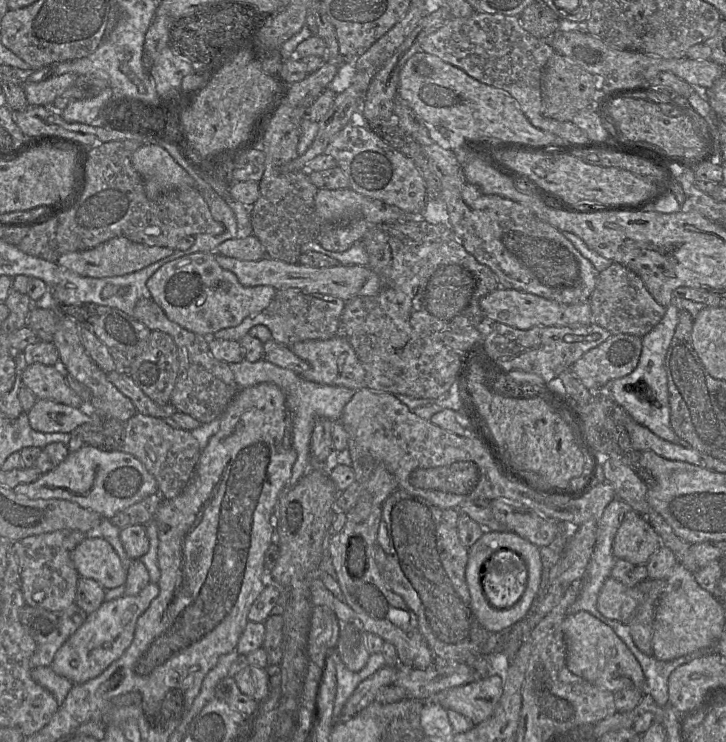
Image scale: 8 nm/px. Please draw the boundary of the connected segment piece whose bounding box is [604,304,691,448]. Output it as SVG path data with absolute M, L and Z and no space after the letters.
M670 304L662 320L642 337L642 352L637 367L630 374L617 378L607 384L604 391L622 406L639 424L647 427L660 438L685 448L689 443L680 438L670 423L668 380L665 369L665 357L679 322L679 309Z

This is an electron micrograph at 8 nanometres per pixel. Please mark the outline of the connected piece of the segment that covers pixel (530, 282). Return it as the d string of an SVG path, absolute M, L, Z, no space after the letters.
M433 143L424 147L433 170L442 186L442 199L448 214L449 226L468 253L496 274L500 287L515 289L564 304L588 301L598 281L599 272L556 227L540 219L530 208L498 195L486 195L469 183L457 154Z

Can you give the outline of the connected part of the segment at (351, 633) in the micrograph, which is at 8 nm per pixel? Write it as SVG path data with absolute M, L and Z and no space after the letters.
M359 622L341 623L336 645L338 656L352 672L360 671L367 663L370 653L365 646L365 632Z

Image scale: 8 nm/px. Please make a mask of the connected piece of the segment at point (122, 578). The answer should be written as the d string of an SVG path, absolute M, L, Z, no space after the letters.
M96 533L87 534L71 552L70 557L80 577L97 581L105 590L126 583L127 570L117 552Z

